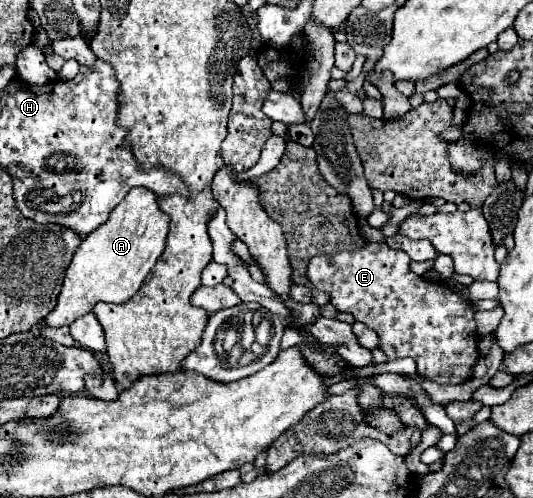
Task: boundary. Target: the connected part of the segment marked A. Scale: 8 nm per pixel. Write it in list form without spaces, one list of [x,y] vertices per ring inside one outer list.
[[[132,188],[116,210],[112,210],[108,222],[88,234],[76,248],[72,264],[66,270],[58,304],[42,320],[42,324],[58,328],[92,312],[96,302],[122,304],[130,300],[140,290],[156,260],[162,256],[168,224],[168,216],[158,208],[158,196],[146,188]]]

